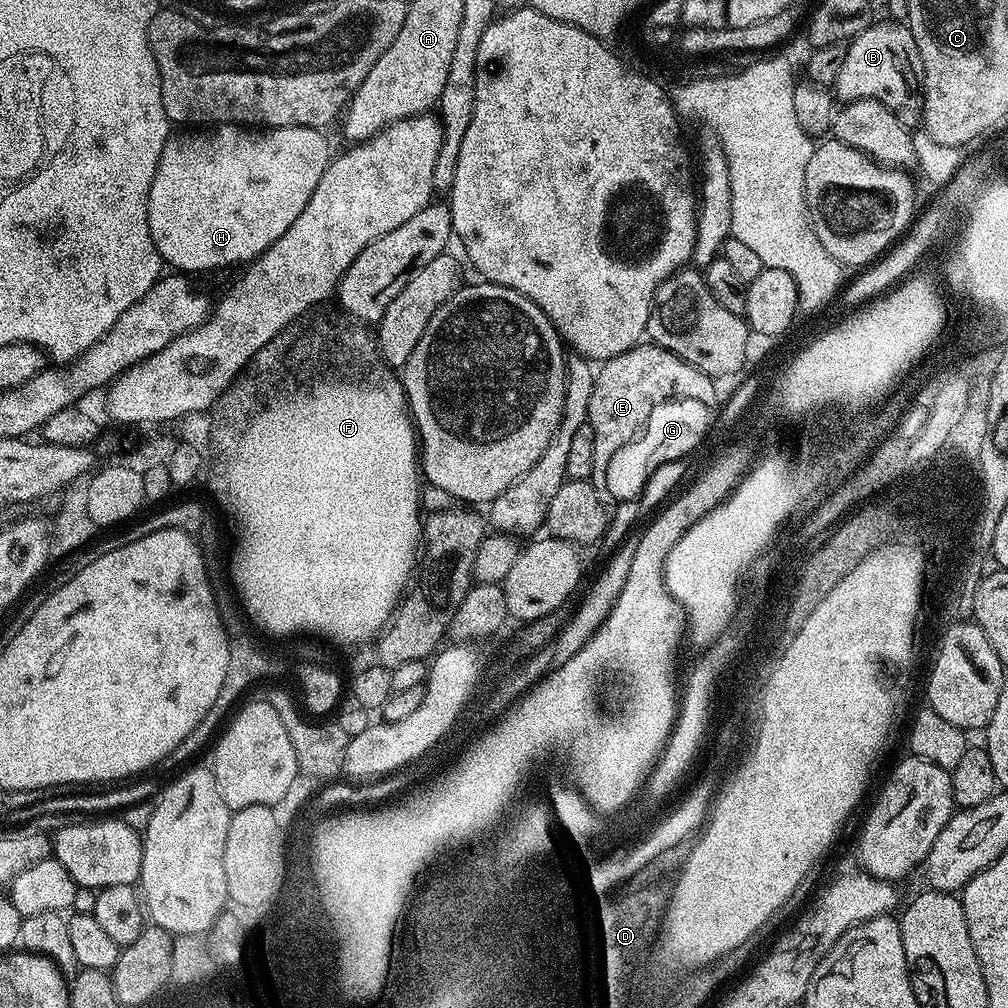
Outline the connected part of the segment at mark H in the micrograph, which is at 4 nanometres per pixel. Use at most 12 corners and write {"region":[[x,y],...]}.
{"region":[[318,128],[173,135],[148,199],[180,274],[247,266],[328,168]]}

